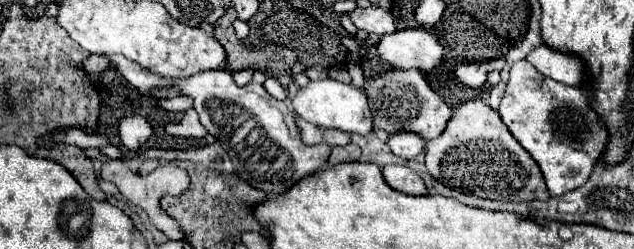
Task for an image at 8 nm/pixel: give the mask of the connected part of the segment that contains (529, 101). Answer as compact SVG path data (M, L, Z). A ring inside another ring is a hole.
M527 61L511 67L511 77L499 105L499 115L513 137L529 151L545 175L551 197L581 187L593 173L607 147L607 127L593 109L593 93L581 87L565 87L551 79L539 81L539 71Z

